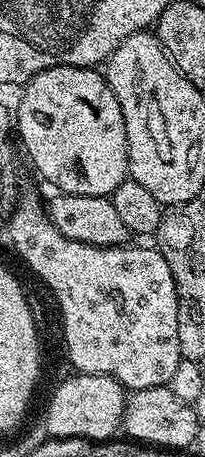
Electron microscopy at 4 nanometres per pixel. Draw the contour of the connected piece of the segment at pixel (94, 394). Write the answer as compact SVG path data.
M98 374L72 375L65 378L53 390L49 398L49 407L45 410L45 434L51 438L91 438L109 440L116 430L120 431L125 416L127 391L111 376Z

